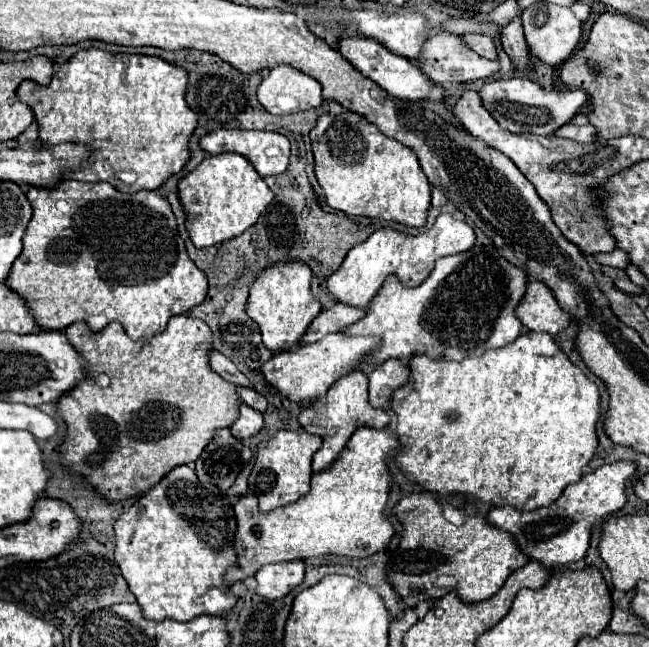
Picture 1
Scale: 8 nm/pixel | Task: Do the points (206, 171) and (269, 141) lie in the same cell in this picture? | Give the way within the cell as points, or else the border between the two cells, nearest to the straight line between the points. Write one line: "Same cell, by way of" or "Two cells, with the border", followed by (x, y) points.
Two cells, with the border (206, 155), (219, 155), (225, 152), (240, 154), (241, 156), (244, 156), (252, 164), (252, 167), (265, 179)

